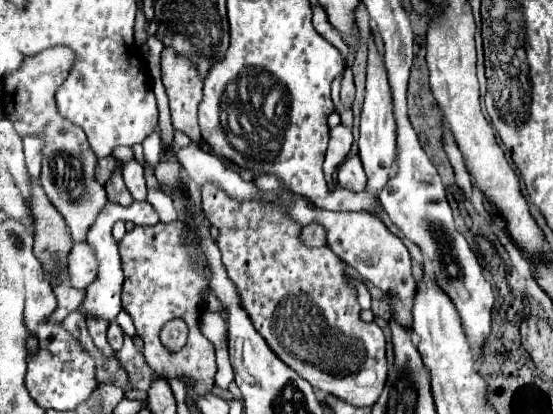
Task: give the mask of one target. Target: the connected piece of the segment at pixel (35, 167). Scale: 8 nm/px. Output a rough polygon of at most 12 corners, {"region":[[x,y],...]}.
{"region":[[24,138],[26,166],[32,178],[41,172],[44,140]]}

